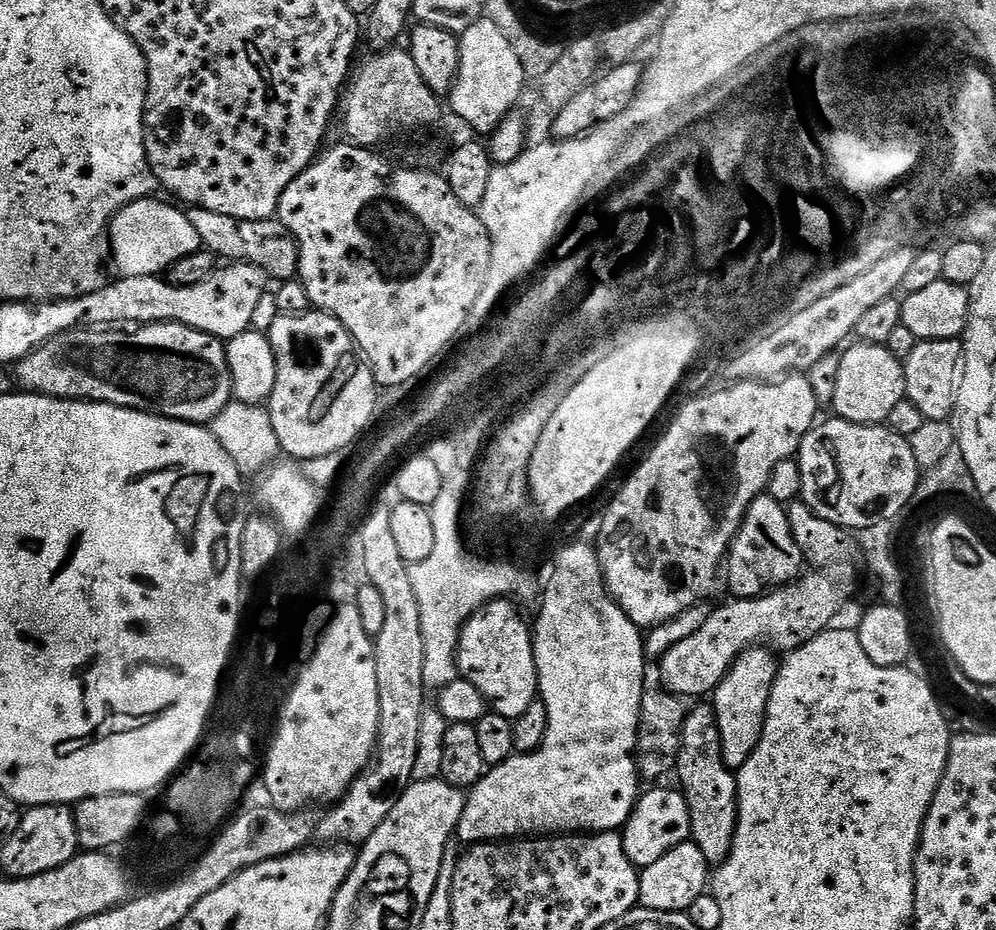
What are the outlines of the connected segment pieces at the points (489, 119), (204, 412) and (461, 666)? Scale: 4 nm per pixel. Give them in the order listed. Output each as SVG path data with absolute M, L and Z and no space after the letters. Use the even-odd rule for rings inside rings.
M477 18L469 28L459 33L458 39L460 57L456 80L452 83L451 92L447 93L446 104L452 107L458 119L488 134L517 105L516 99L526 83L524 67L518 54L514 54L514 46L510 46L510 38L502 34L491 18Z
M171 322L146 324L131 330L97 330L92 326L77 326L70 332L59 332L18 361L14 380L25 392L57 396L63 400L92 400L96 404L137 408L140 412L153 412L156 416L169 416L172 420L186 420L190 424L207 425L233 399L225 341Z
M507 599L491 600L483 604L460 629L460 640L456 643L456 666L459 675L469 680L484 695L491 711L502 714L507 720L515 722L526 709L538 699L538 677L536 674L536 649L530 624L520 617L520 612Z

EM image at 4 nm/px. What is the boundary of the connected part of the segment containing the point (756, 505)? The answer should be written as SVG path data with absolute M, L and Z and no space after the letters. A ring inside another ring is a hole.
M769 494L754 498L746 510L742 526L736 532L726 557L726 588L737 600L752 600L800 579L805 571L804 551L792 533L788 510Z

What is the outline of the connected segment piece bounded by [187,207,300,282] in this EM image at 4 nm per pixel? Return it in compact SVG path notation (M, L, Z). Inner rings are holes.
M193 207L187 209L187 214L190 222L194 222L194 230L198 230L201 245L221 261L257 264L276 282L297 279L300 271L300 247L296 244L296 237L290 230L286 230L286 226L278 218L239 220Z

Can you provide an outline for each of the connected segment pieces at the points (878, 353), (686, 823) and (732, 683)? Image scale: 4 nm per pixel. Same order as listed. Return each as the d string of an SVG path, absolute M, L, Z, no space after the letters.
M856 342L853 348L845 347L840 356L838 366L838 382L834 386L834 398L830 405L831 411L837 417L851 423L883 425L890 418L894 406L906 398L906 378L904 366L898 357L882 344L866 344Z
M652 786L643 793L632 809L627 824L622 829L626 858L637 870L643 870L654 866L662 854L670 854L674 846L689 843L692 835L690 826L690 806L686 806L686 798L683 792L672 788L660 788L664 786Z
M767 647L745 648L743 654L732 664L730 671L724 675L723 682L716 688L714 707L718 730L722 734L722 758L730 769L741 768L750 758L750 754L754 754L762 738L766 706L778 671L778 660L775 658L777 659Z

